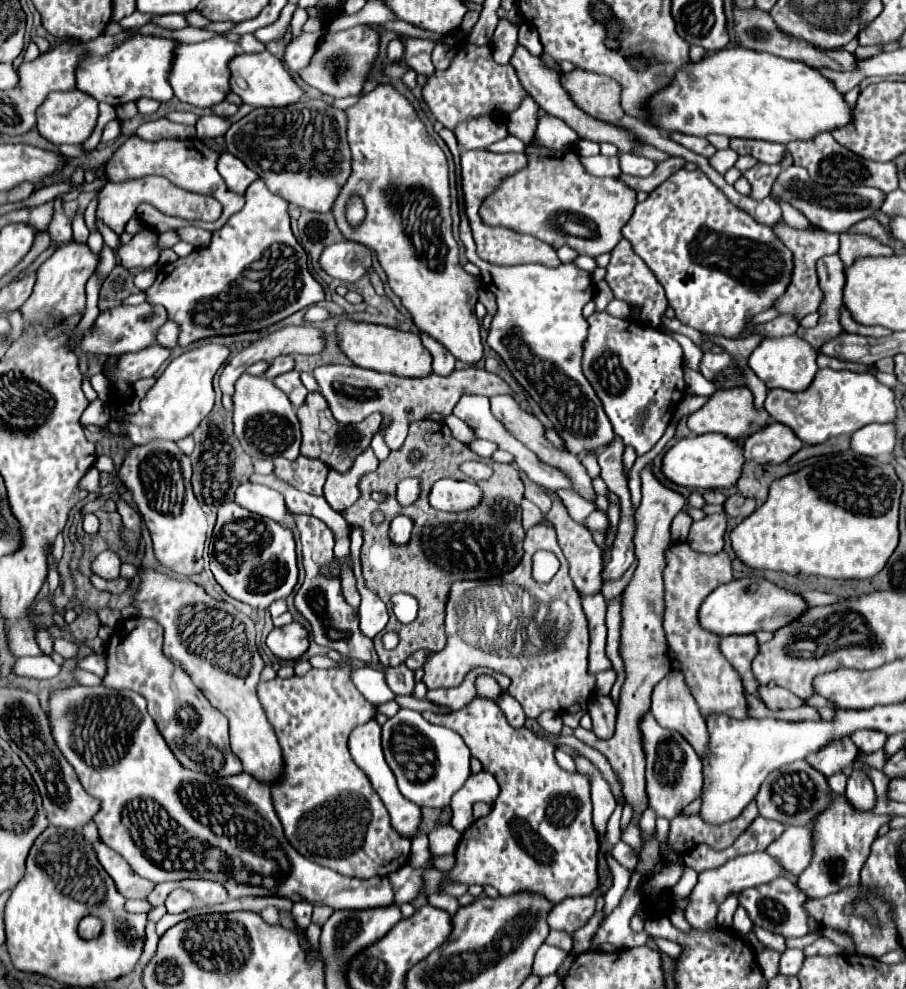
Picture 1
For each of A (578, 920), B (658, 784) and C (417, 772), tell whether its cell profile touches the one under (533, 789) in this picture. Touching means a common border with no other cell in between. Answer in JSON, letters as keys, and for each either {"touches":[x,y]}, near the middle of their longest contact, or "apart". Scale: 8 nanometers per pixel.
{"A":{"touches":[577,896]},"B":"apart","C":{"touches":[449,729]}}

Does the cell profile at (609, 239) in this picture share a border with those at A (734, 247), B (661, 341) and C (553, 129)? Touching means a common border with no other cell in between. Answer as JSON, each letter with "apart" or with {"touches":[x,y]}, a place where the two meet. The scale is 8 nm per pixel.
{"A":{"touches":[627,221]},"B":"apart","C":{"touches":[553,148]}}

